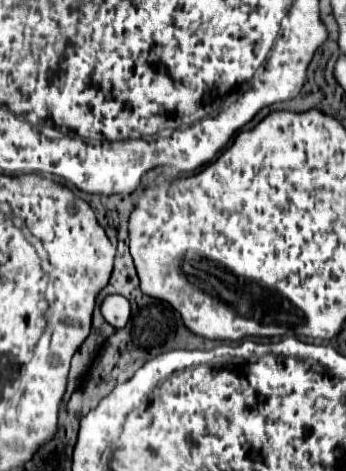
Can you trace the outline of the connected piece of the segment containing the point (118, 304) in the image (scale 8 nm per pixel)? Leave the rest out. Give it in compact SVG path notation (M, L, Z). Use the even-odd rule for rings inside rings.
M120 295L106 297L104 303L102 303L102 315L112 327L116 327L116 329L126 327L128 319L130 319L130 303L128 303L128 299L120 297Z

